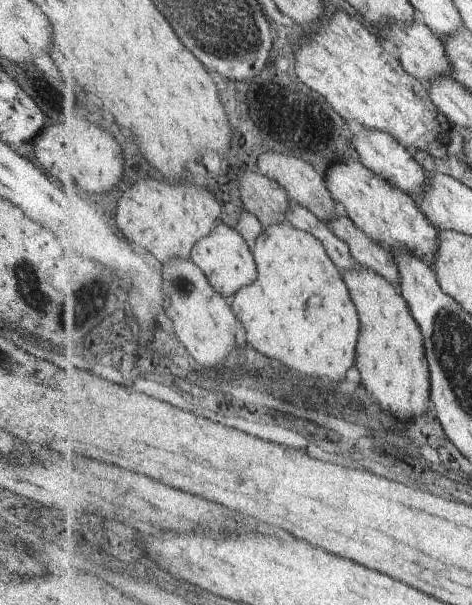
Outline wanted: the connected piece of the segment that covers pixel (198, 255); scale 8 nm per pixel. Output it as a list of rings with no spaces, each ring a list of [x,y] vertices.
[[[221,222],[216,224],[214,230],[206,238],[196,242],[195,248],[191,250],[190,259],[206,273],[212,286],[224,298],[234,296],[243,286],[254,282],[259,277],[252,247],[236,228]]]

